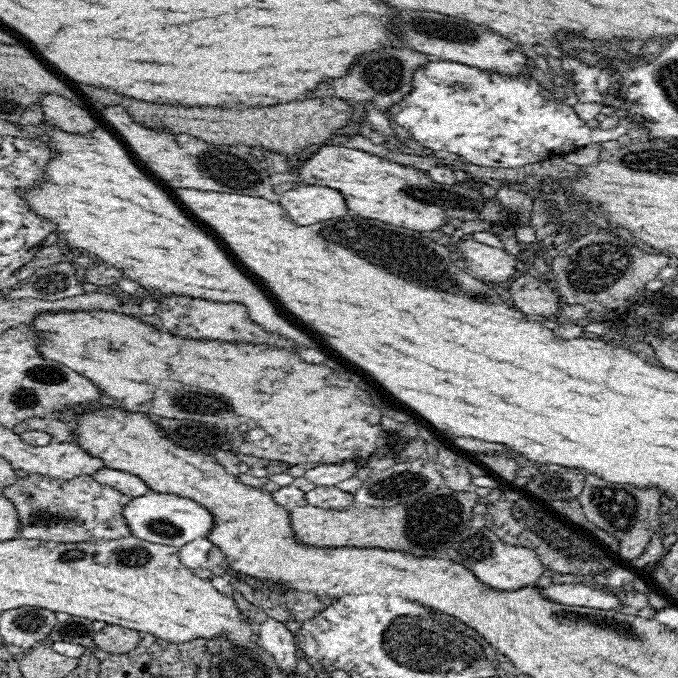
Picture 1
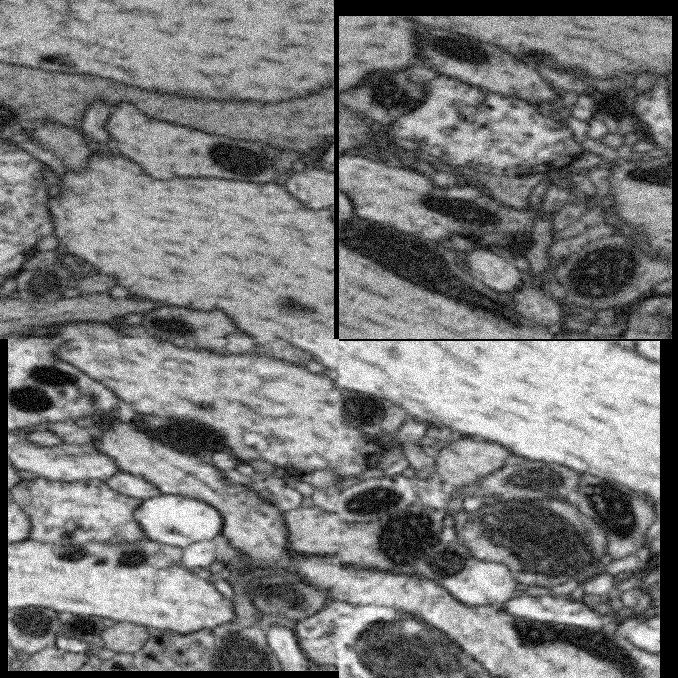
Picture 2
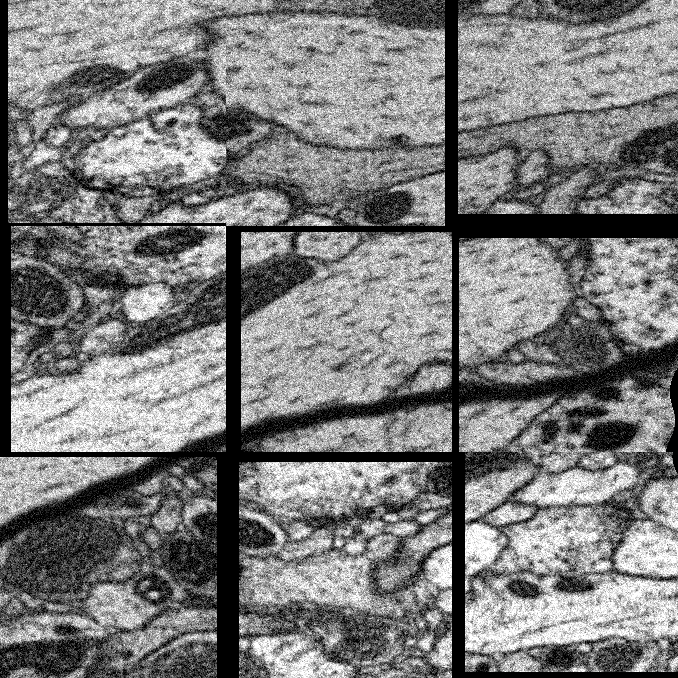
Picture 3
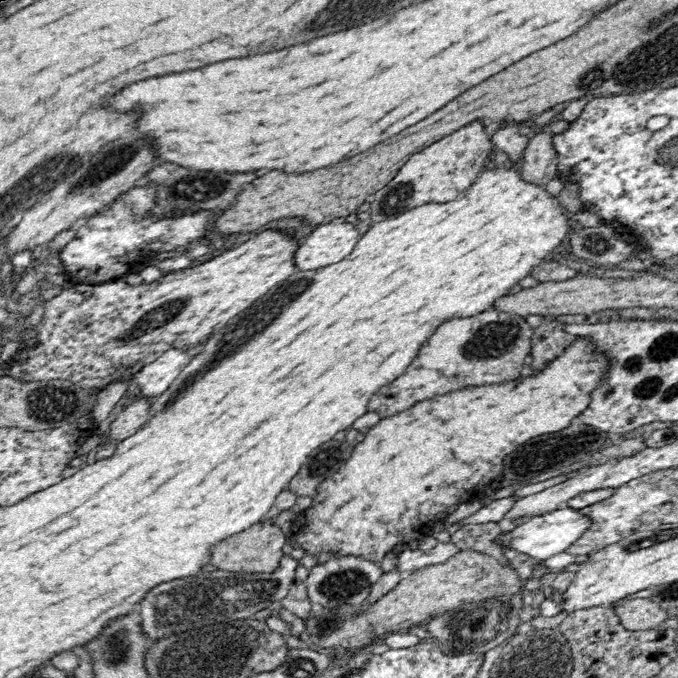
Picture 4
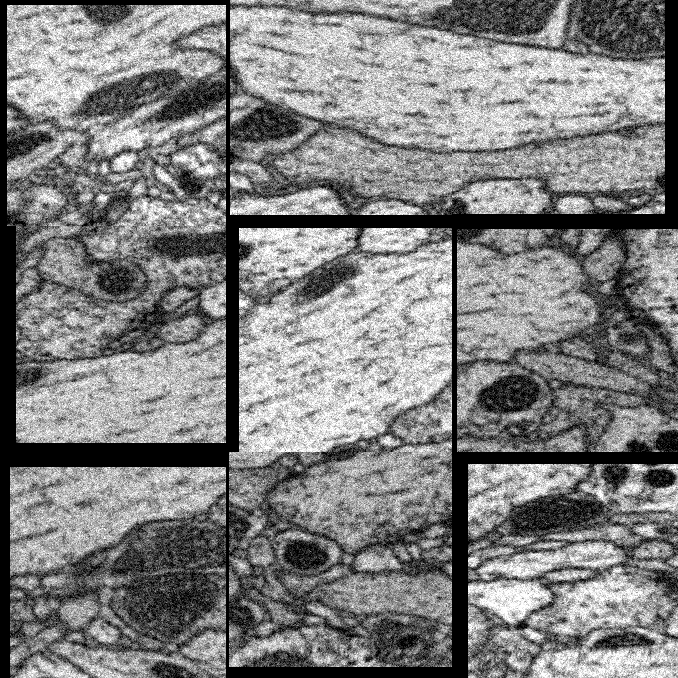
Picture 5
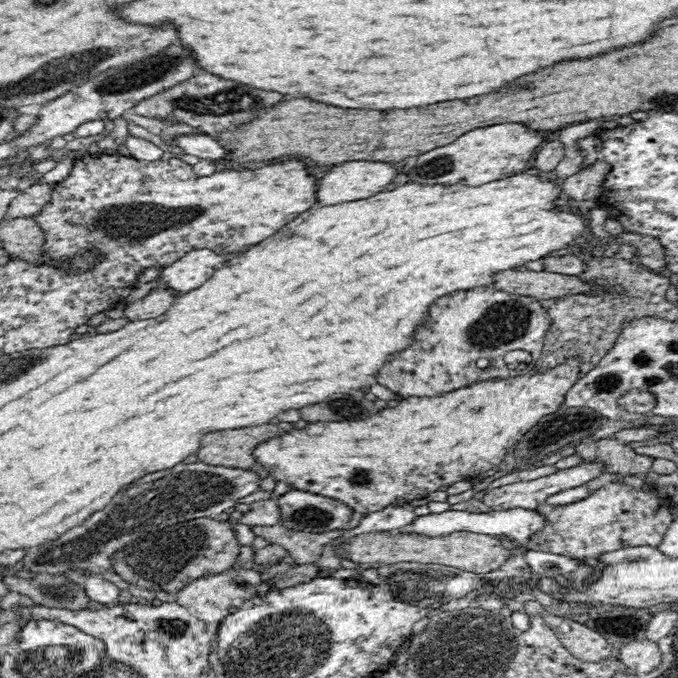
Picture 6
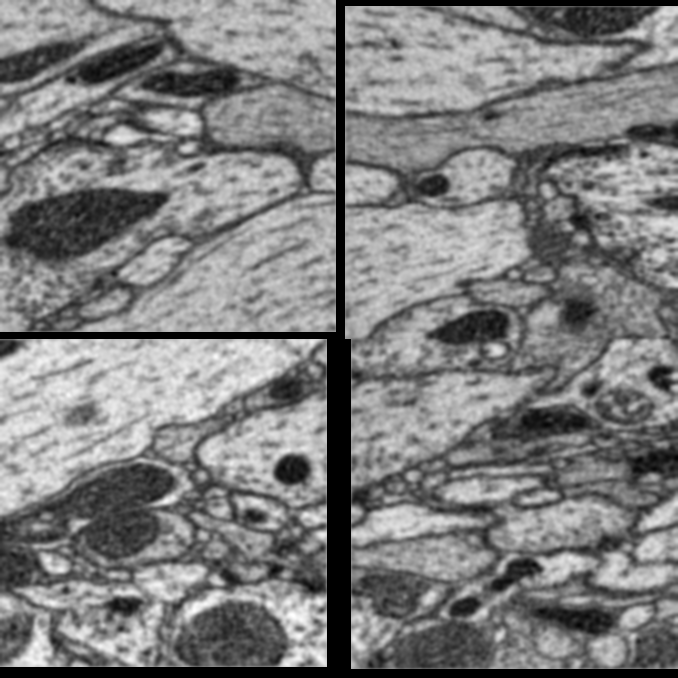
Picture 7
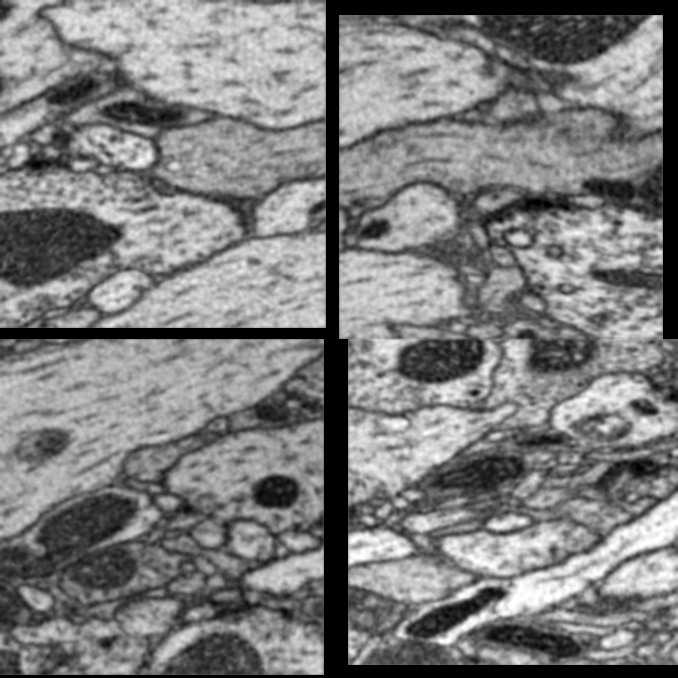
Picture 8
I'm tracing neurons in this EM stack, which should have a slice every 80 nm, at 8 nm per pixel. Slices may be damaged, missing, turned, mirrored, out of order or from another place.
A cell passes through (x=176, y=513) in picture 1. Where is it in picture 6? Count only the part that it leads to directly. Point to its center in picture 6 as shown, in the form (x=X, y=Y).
(x=518, y=525)

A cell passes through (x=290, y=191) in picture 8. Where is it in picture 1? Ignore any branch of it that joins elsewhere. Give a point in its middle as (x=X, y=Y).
(x=310, y=205)

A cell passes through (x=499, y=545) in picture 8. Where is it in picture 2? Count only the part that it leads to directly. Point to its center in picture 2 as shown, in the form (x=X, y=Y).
(x=69, y=513)

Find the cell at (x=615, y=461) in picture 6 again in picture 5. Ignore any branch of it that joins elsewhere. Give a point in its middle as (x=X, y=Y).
(x=620, y=536)

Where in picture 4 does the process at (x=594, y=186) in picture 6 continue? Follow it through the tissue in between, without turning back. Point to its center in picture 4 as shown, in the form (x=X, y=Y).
(x=539, y=164)

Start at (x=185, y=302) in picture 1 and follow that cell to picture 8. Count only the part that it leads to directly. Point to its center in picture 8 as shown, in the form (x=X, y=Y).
(x=415, y=362)

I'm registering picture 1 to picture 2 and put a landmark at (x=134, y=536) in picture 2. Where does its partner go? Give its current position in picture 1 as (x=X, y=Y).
(x=132, y=536)

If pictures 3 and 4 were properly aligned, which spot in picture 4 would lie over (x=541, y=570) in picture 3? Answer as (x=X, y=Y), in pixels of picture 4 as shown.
(x=640, y=528)

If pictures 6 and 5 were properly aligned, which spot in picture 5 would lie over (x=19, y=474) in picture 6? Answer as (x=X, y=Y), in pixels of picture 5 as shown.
(x=37, y=498)

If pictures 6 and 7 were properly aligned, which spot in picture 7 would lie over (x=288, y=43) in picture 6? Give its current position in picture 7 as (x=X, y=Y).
(x=285, y=27)

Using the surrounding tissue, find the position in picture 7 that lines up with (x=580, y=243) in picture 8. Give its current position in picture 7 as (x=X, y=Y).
(x=615, y=173)

